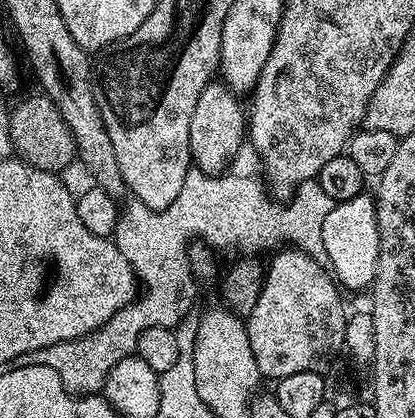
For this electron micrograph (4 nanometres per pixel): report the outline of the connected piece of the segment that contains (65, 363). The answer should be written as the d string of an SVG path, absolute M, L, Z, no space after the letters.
M190 168L179 196L175 196L167 208L148 210L142 202L130 201L129 211L126 214L124 211L117 223L115 241L133 270L149 270L143 274L143 293L115 312L115 316L95 332L74 342L60 342L19 356L16 365L55 368L59 380L63 380L66 390L74 396L93 396L104 391L111 368L115 368L119 360L136 355L139 336L143 336L147 328L177 328L188 316L199 285L191 265L189 237L192 234L202 234L206 238L202 239L213 248L229 246L236 238L258 238L261 242L288 244L313 258L324 259L323 220L327 220L327 212L335 205L331 196L327 196L315 180L304 182L292 191L290 198L293 199L286 206L280 206L272 196L260 177L244 178L228 172L218 176Z

